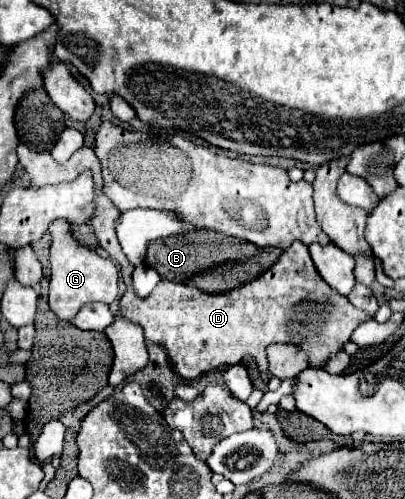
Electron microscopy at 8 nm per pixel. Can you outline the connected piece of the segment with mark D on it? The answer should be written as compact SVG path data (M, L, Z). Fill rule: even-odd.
M19 144L19 162L35 186L69 182L75 180L81 172L93 172L99 194L93 220L87 222L87 226L93 228L95 236L99 238L99 246L121 266L127 290L119 300L117 316L139 324L145 330L145 340L165 346L173 372L183 380L197 380L205 372L221 366L241 364L245 358L253 358L259 372L265 374L265 348L273 342L295 342L295 346L307 354L309 368L323 368L325 362L343 350L343 346L351 340L351 332L359 324L367 322L367 318L371 318L365 310L355 308L347 296L331 290L331 286L319 278L319 272L315 270L315 264L311 262L309 250L303 242L293 242L263 276L231 292L205 294L187 284L161 282L153 294L139 298L135 296L132 286L134 266L123 254L115 234L121 212L111 206L105 194L101 194L103 172L93 148L83 146L65 164L57 164L49 152L33 152L25 144Z

